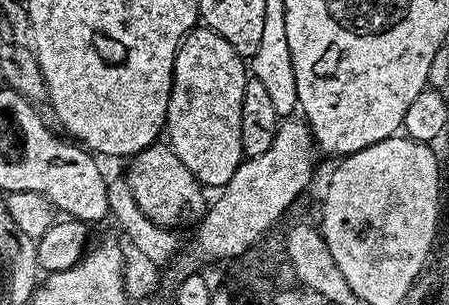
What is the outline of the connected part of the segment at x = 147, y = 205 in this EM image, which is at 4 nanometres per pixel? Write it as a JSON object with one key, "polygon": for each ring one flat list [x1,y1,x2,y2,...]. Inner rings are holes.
{"polygon":[[158,142,147,146,128,161,129,169,123,173,123,179,129,192,135,198,139,210,147,214,155,223,162,226,176,225,181,211,189,204,189,196,199,191,197,179,179,162,179,158,168,143]]}

